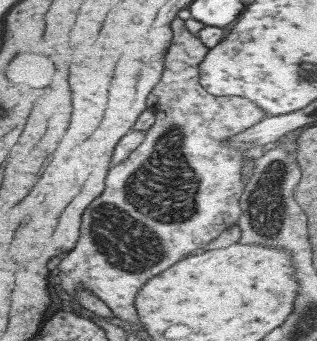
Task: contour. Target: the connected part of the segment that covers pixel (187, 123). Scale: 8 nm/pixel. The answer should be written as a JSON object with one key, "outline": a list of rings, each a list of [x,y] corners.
{"outline":[[[178,17],[172,18],[172,21],[170,21],[170,29],[172,31],[172,43],[170,43],[170,47],[168,47],[165,53],[161,79],[159,83],[151,89],[152,95],[156,96],[156,103],[151,109],[154,114],[154,122],[145,131],[144,141],[141,141],[136,146],[136,149],[128,154],[128,157],[126,157],[124,161],[116,165],[110,165],[110,169],[108,169],[108,173],[106,173],[106,179],[104,179],[104,191],[86,207],[86,211],[84,211],[84,215],[82,215],[80,237],[78,237],[76,247],[74,247],[70,253],[66,253],[66,257],[58,263],[58,269],[60,269],[60,273],[62,273],[62,275],[58,275],[62,279],[60,285],[70,297],[73,297],[73,291],[76,288],[86,288],[88,291],[91,291],[92,294],[98,296],[98,299],[101,299],[110,308],[110,311],[113,313],[112,316],[118,317],[118,319],[122,319],[122,321],[132,325],[140,325],[133,303],[138,287],[142,287],[142,283],[146,283],[146,279],[154,277],[156,273],[160,273],[160,271],[164,271],[164,269],[170,267],[170,265],[182,260],[190,251],[194,251],[194,249],[198,251],[198,249],[202,248],[209,241],[218,237],[224,229],[228,229],[230,225],[236,223],[241,212],[238,197],[240,197],[242,187],[244,187],[245,183],[245,181],[242,181],[242,175],[240,174],[242,163],[244,163],[244,161],[246,161],[246,163],[248,163],[248,161],[254,163],[254,161],[264,153],[264,146],[262,145],[245,149],[244,153],[242,153],[240,149],[232,149],[231,147],[230,149],[226,149],[226,147],[222,147],[229,137],[244,131],[247,127],[254,125],[256,122],[260,122],[260,119],[264,119],[266,114],[264,114],[262,110],[258,110],[258,107],[247,99],[209,95],[198,82],[198,63],[206,56],[206,47],[204,47],[204,44],[196,35],[186,29],[184,20]]]}

